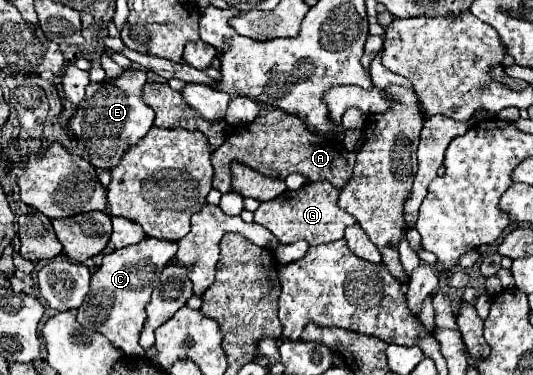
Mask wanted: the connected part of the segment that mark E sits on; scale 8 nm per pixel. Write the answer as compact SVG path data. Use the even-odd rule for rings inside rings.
M126 70L120 78L90 84L86 88L86 98L78 104L74 116L68 120L68 130L80 142L84 142L84 152L96 170L112 170L116 162L122 160L124 150L132 148L142 140L154 124L154 114L150 106L140 100L140 90L146 82L144 70Z

